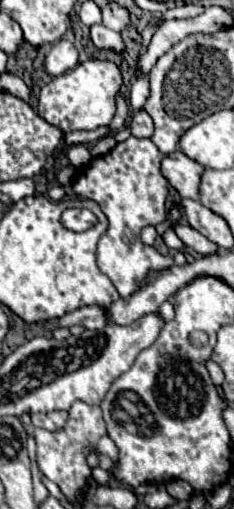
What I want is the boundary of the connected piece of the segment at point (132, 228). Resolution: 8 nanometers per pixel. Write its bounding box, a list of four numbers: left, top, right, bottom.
[73,137,173,297]

